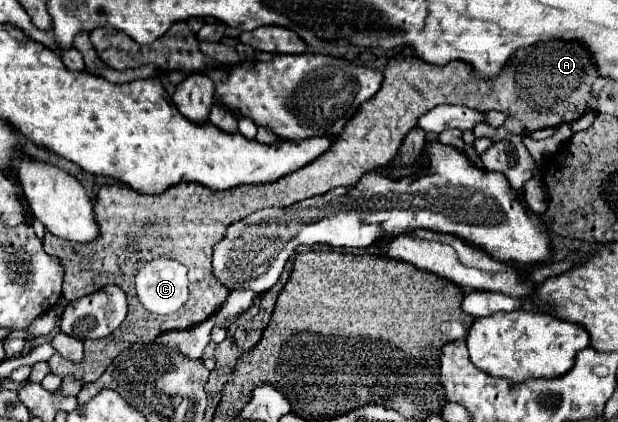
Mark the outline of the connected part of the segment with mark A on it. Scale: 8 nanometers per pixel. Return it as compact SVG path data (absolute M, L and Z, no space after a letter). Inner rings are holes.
M547 41L547 43L539 43L533 45L529 49L523 49L523 53L519 51L517 57L505 67L503 77L495 79L495 81L479 81L473 77L473 69L461 61L451 61L445 67L439 65L431 65L425 63L417 57L411 55L411 49L403 49L403 55L399 57L391 57L389 63L383 69L383 85L377 91L377 95L369 101L365 101L361 105L361 109L353 115L353 119L345 125L345 129L331 141L329 149L317 157L313 163L309 163L307 167L281 177L279 181L273 183L263 183L263 185L239 185L235 189L229 191L213 191L209 187L203 187L199 183L181 183L175 187L169 187L165 193L161 195L143 195L139 191L133 191L129 187L121 187L121 185L105 185L101 187L99 195L97 195L97 203L95 203L95 215L97 215L97 223L101 229L101 235L97 241L93 243L73 243L73 241L63 241L51 233L45 233L45 251L53 257L57 257L63 265L63 297L67 301L77 301L85 295L97 293L101 291L101 287L105 285L117 285L125 291L127 295L127 303L129 303L129 313L125 317L125 321L109 335L103 339L95 339L95 341L83 341L85 345L85 357L81 361L69 361L65 357L61 357L59 353L55 353L49 359L51 371L67 377L67 375L75 375L79 379L83 379L85 383L97 381L105 369L113 363L113 359L125 351L127 347L135 345L135 343L151 343L155 337L159 337L165 331L173 331L173 329L187 329L189 325L197 325L205 319L209 319L219 307L221 303L227 299L229 289L219 283L219 279L213 275L213 265L211 265L211 255L213 255L213 245L217 245L217 241L221 241L221 237L225 237L225 229L231 223L237 223L241 219L245 219L247 215L255 213L257 209L263 207L289 207L297 201L303 201L307 197L315 197L315 195L325 195L327 191L335 189L335 187L353 187L357 185L359 177L363 177L365 173L379 169L379 167L387 167L393 157L397 155L403 137L417 127L417 121L423 113L431 111L437 105L443 103L451 103L451 105L467 105L471 109L477 109L481 113L485 111L501 111L509 117L519 119L525 125L525 131L537 131L537 129L545 129L545 127L557 127L563 123L571 123L577 117L581 117L583 113L591 111L597 107L597 99L591 95L591 85L597 79L597 71L591 63L591 59L587 57L587 53L575 45L575 43L563 43L563 41ZM157 257L169 257L175 259L179 263L183 263L189 269L189 299L183 305L183 309L179 309L175 315L155 315L149 313L135 295L133 289L133 281L137 271L157 259Z

